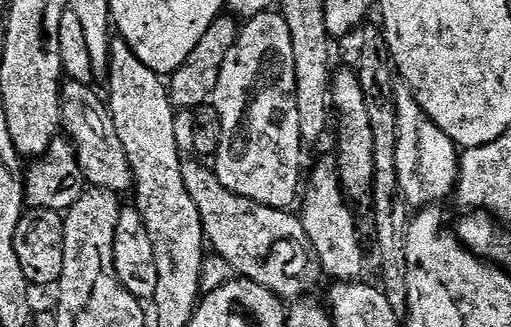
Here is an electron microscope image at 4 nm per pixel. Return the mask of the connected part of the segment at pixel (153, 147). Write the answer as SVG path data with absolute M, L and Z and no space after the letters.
M117 42L111 48L111 67L107 85L109 85L109 96L107 95L107 107L111 117L112 131L119 138L123 150L129 159L129 165L133 171L135 181L135 193L137 192L136 211L145 221L150 236L159 236L169 244L169 248L179 250L181 258L185 256L199 255L199 248L207 248L207 237L205 226L201 221L199 210L193 201L190 185L185 185L185 172L181 169L181 148L177 145L177 116L170 89L166 81L158 73L146 66L140 56L130 50L129 45Z

